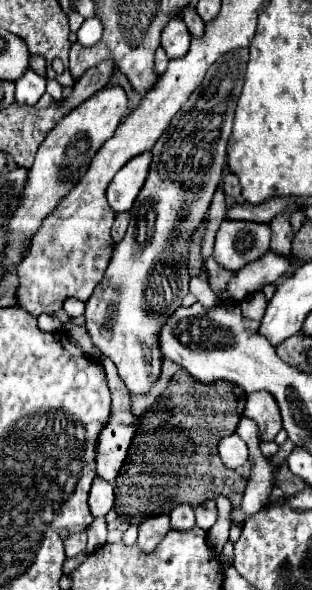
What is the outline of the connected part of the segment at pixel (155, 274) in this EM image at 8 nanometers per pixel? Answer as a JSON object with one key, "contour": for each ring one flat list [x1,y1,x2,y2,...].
{"contour":[[240,48,224,54,218,62,210,66,202,84,192,92,184,108,172,118,172,124,164,130,164,136,152,148,152,164,148,178,130,210,132,220,122,242,114,246,108,270,94,294,86,302,86,328,96,348,100,348,118,368,118,374,132,394,148,394,152,384,160,378,162,356,160,356,160,328,164,320,172,316,176,308,182,306,182,298,188,294,190,272,188,272,188,248,190,238,196,228,206,220,212,196,220,184,224,162,226,162,226,142,232,132,234,108,242,92,244,72,246,72,248,50]]}

